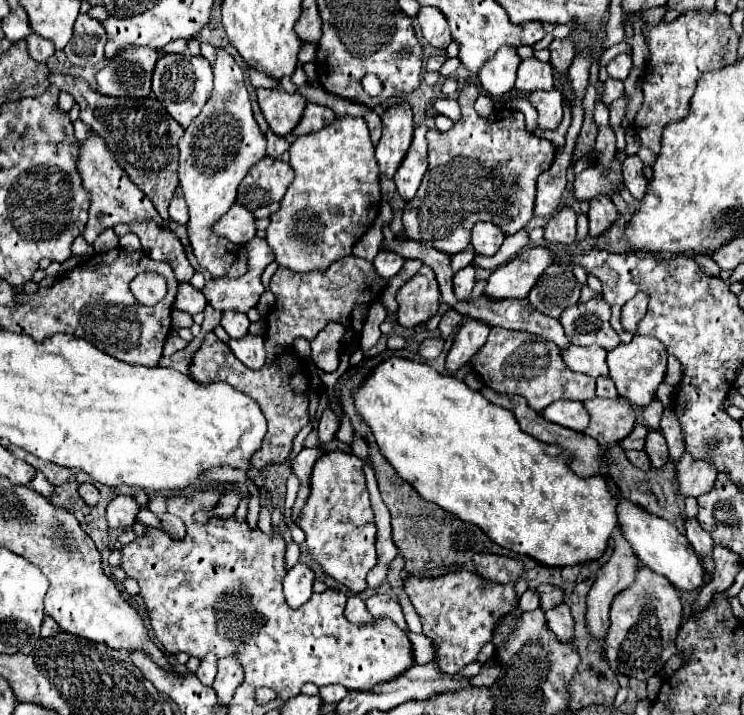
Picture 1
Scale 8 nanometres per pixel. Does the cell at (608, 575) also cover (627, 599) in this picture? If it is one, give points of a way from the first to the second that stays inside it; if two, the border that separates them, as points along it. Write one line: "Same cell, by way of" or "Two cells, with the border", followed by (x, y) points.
Two cells, with the border (602, 642), (610, 631), (609, 613), (612, 602), (622, 590), (625, 590), (634, 582), (636, 572), (640, 566)

